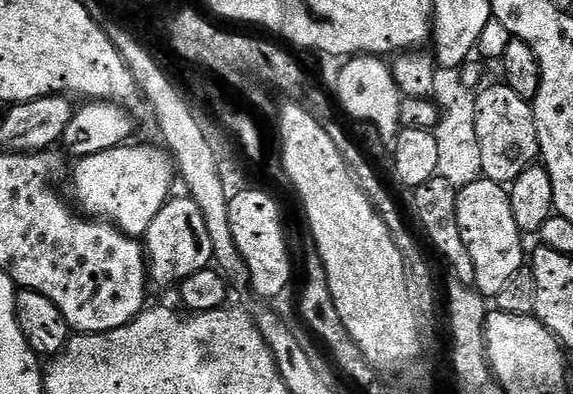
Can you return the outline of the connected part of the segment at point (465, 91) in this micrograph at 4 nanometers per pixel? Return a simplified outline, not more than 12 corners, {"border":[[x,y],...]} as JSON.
{"border":[[437,67],[439,175],[459,189],[483,177],[477,93]]}

